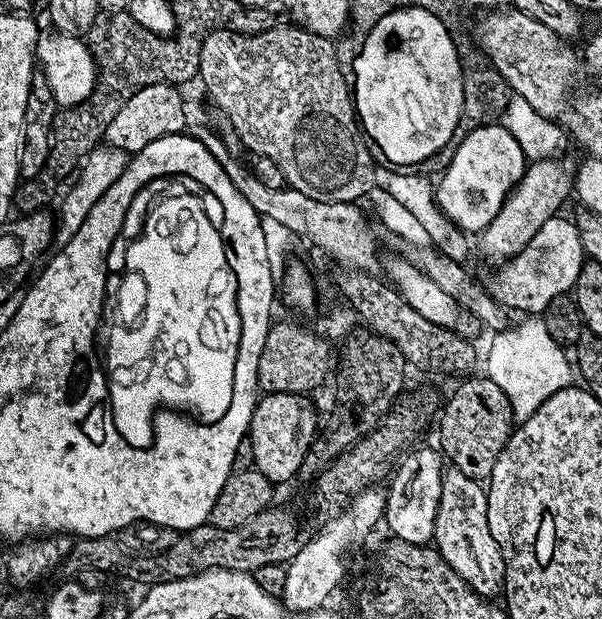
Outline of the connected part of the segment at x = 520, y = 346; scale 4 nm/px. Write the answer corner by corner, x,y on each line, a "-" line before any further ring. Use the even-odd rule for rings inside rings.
523,320
520,324
512,324
507,331
496,333
491,339
491,347
487,350
487,370
486,377
493,380
493,384
497,384
497,388
501,388
501,392
505,392
505,396
509,396
509,404
511,405
511,417
516,423
526,420
529,416
533,416
533,412
537,412
537,408
541,408
541,404
545,404
545,400
549,400
549,396
553,396
553,392
561,392
565,387
572,385
573,382
573,362
567,359
568,351
556,344
553,336
549,336
549,332
545,328
545,324
541,320

